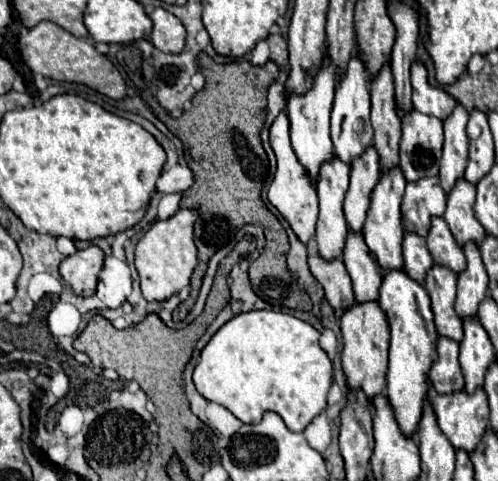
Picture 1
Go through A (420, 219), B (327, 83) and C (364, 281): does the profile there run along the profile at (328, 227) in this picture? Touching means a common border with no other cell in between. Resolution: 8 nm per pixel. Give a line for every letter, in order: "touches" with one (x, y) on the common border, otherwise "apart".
A: apart
B: touches (321, 165)
C: touches (344, 243)

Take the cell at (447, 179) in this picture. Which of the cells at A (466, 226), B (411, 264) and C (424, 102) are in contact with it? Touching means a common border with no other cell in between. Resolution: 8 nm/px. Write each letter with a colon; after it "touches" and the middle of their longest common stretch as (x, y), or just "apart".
A: touches (455, 183)
B: apart
C: touches (450, 112)

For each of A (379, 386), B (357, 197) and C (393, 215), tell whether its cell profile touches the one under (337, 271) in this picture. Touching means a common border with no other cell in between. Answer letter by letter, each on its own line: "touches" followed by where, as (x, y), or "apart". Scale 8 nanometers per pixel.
A: touches (347, 309)
B: apart
C: apart

